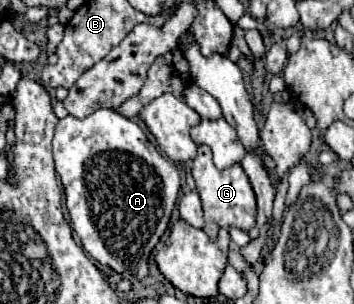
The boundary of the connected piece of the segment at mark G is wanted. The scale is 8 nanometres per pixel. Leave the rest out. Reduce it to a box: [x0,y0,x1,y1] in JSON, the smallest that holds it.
[192,145,256,239]

